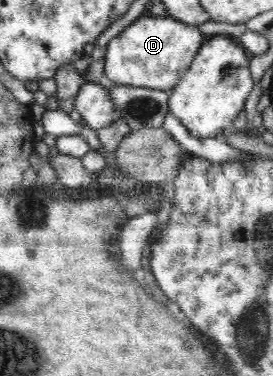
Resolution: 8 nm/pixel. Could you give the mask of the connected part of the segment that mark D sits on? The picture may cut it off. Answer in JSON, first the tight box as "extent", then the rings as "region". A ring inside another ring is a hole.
{"extent":[104,17,208,90],"region":[[[139,17],[109,42],[104,57],[104,78],[114,85],[171,90],[208,38],[199,32],[196,25],[170,17]]]}

